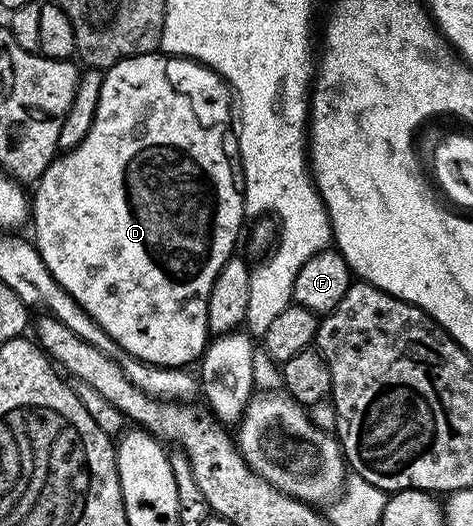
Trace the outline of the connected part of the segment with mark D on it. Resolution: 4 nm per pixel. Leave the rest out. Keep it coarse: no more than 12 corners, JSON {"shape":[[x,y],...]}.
{"shape":[[214,69],[103,74],[29,217],[120,350],[209,344],[245,202]]}

